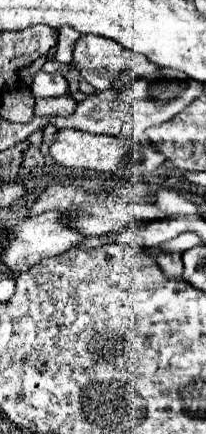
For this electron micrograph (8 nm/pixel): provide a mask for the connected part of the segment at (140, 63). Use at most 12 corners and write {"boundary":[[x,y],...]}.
{"boundary":[[82,35],[74,61],[94,89],[110,89],[122,69],[140,77],[160,67],[120,43]]}

